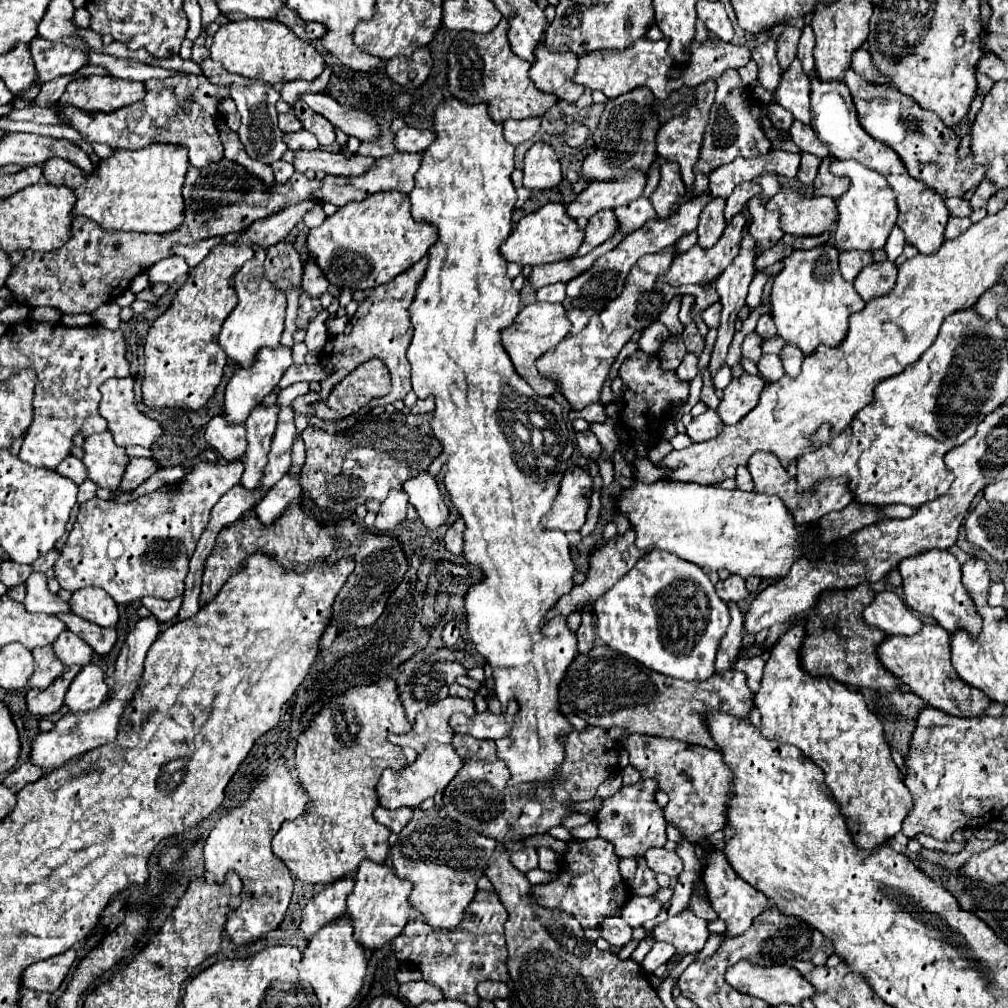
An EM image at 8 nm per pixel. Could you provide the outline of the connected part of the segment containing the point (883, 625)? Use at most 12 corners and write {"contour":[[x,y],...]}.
{"contour":[[894,591],[876,593],[864,623],[914,635],[922,621]]}

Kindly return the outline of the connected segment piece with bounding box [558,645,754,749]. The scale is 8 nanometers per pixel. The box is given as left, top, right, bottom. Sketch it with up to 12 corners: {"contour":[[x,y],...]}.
{"contour":[[596,645],[560,681],[594,727],[716,749],[706,709],[746,719],[728,669],[684,683]]}

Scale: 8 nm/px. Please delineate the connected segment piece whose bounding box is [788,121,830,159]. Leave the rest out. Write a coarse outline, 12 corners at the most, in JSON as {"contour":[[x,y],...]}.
{"contour":[[794,121],[788,129],[804,153],[820,159],[830,153],[810,125]]}

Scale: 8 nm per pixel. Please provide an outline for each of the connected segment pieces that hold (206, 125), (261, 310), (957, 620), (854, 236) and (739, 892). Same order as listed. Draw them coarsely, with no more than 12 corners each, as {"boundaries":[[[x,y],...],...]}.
{"boundaries":[[[204,75],[148,79],[114,113],[64,107],[86,141],[112,149],[186,145],[192,167],[222,159]],[[266,251],[234,275],[238,305],[220,347],[250,367],[260,347],[278,347],[286,293],[264,277]],[[932,549],[898,569],[910,609],[948,633],[982,619],[952,553]],[[830,159],[850,189],[836,199],[842,251],[882,249],[898,215],[888,181]],[[722,851],[702,871],[708,901],[728,935],[712,935],[698,959],[744,933],[768,897],[736,875]]]}

